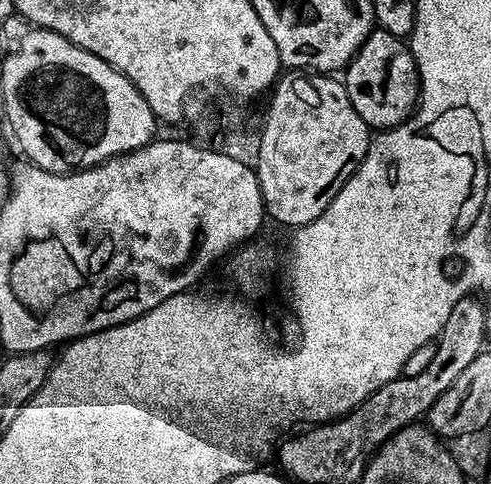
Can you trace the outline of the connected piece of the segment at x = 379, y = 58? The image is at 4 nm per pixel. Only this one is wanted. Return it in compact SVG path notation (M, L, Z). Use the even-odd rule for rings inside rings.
M375 28L363 40L359 52L350 60L343 71L345 91L359 116L374 131L389 130L408 120L417 108L421 93L421 81L413 53L406 39L391 36L391 32Z

